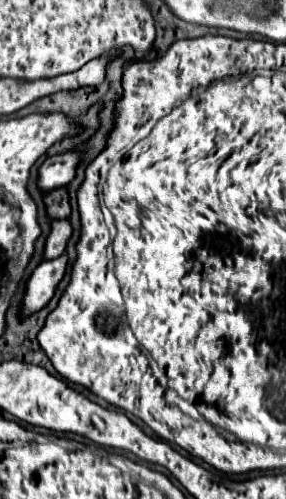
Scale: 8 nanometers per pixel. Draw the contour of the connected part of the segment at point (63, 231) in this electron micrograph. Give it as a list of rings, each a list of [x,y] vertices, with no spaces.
[[[66,219],[64,221],[52,221],[52,231],[50,231],[46,245],[44,245],[44,259],[50,261],[50,259],[60,257],[66,249],[70,235],[72,235],[72,227]]]

